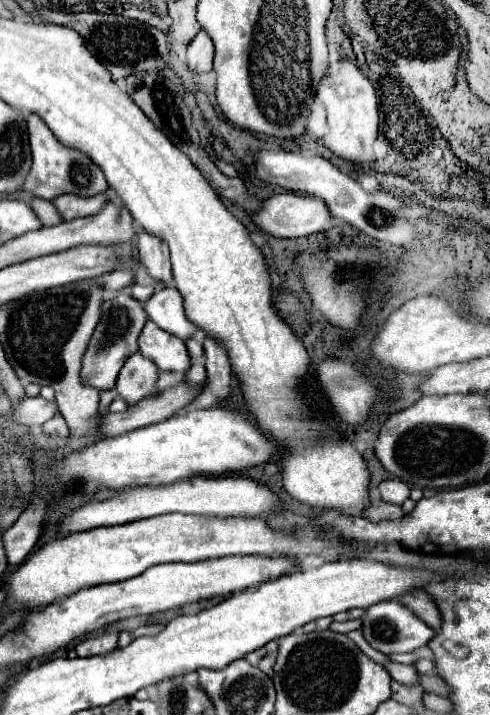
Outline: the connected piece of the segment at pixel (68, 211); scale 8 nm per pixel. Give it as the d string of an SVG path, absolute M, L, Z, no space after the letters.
M104 193L104 195L96 195L92 199L84 199L84 197L76 197L76 195L60 195L56 197L52 203L58 209L60 217L70 221L76 217L84 217L84 215L94 215L96 211L100 211L100 207L112 197L112 193Z

